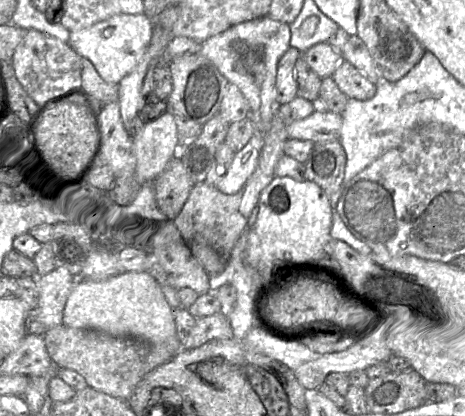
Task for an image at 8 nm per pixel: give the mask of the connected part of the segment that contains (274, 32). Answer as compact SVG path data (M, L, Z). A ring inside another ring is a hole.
M269 16L255 18L233 25L227 30L203 41L199 54L210 60L229 83L238 87L255 112L254 124L258 126L259 111L270 114L274 108L274 90L277 65L290 48L290 25Z

